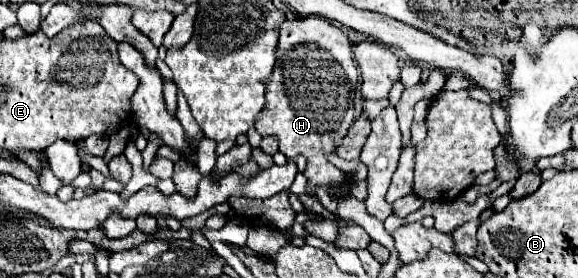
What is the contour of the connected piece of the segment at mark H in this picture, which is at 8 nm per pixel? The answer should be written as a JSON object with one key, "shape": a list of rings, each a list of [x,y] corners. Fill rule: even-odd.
{"shape":[[[319,16],[295,18],[285,20],[279,28],[279,44],[277,44],[277,64],[271,76],[265,80],[265,108],[259,112],[255,120],[255,128],[261,136],[277,136],[279,152],[287,158],[295,158],[303,154],[307,158],[305,176],[309,178],[309,194],[315,194],[317,186],[333,188],[337,182],[347,182],[347,176],[335,168],[327,158],[325,152],[335,152],[335,140],[341,140],[349,126],[355,120],[355,88],[359,80],[359,68],[353,60],[353,50],[349,44],[347,34],[329,20]]]}

